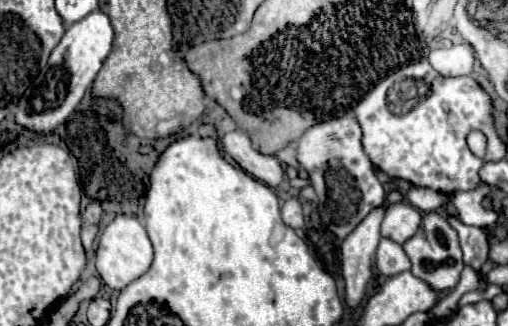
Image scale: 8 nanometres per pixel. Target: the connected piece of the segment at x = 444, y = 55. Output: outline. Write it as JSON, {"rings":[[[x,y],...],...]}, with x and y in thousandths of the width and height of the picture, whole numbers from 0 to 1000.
{"rings":[[[852,120],[844,153],[843,187],[868,233],[911,233],[931,221],[935,153],[919,129],[868,147],[868,126]]]}

